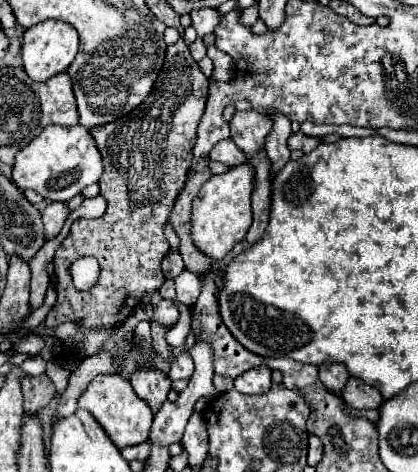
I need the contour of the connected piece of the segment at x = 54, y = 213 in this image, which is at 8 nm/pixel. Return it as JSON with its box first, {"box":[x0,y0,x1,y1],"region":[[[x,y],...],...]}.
{"box":[42,202,70,238],"region":[[[50,202],[44,210],[42,210],[42,220],[44,220],[44,230],[46,230],[46,238],[54,238],[56,234],[60,234],[64,222],[70,216],[70,208],[66,202]]]}

